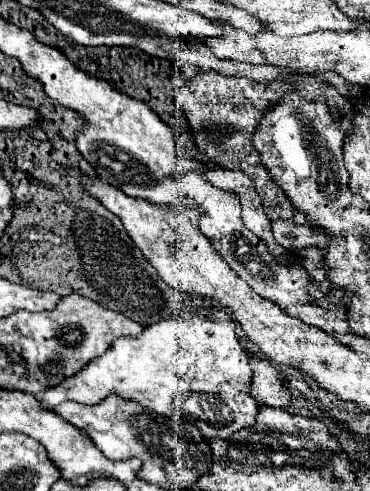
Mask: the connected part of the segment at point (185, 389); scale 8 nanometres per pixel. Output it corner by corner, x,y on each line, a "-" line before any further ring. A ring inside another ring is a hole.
217,307
209,311
213,317
181,313
145,327
137,337
115,339
105,355
49,389
43,395
45,407
55,407
67,399
95,405
109,393
117,393
125,399
137,399
155,413
187,417
205,439
227,439
243,427
255,425
259,405
249,395
249,357
237,339
235,323
223,319

